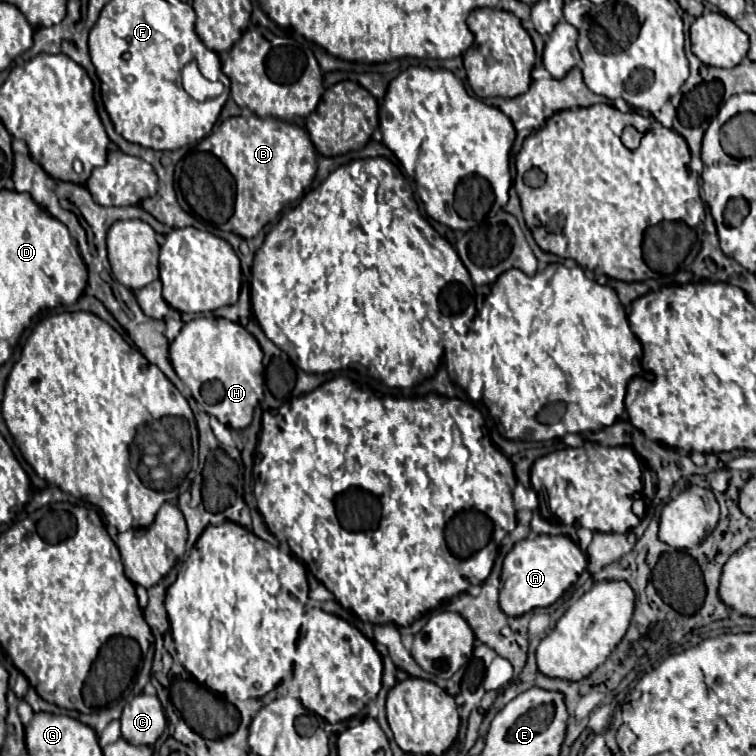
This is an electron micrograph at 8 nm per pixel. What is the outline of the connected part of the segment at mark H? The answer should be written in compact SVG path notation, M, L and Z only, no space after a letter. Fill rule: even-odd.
M220 317L186 323L170 343L170 363L198 399L198 407L234 429L248 427L255 407L264 399L263 357L258 341L242 325Z

